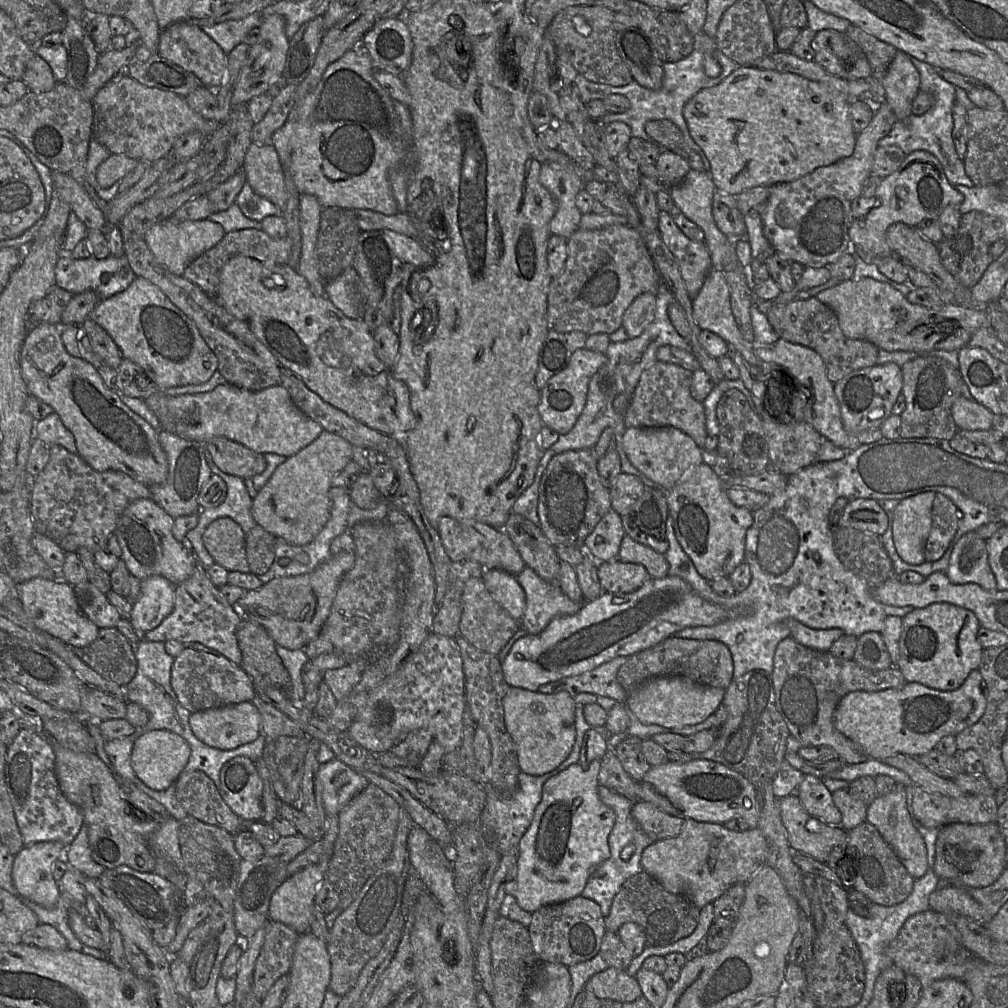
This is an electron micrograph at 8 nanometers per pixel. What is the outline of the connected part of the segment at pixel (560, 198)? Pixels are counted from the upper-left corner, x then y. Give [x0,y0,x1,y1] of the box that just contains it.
[539,163,584,239]

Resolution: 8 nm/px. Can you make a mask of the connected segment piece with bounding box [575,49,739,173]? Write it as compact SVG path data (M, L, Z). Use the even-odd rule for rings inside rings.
M694 49L690 55L677 62L664 62L664 77L662 87L658 90L651 90L641 86L635 80L624 86L611 86L607 84L595 83L588 80L584 75L578 73L576 77L576 85L579 90L581 100L586 104L590 100L602 100L611 94L621 94L630 101L630 108L621 113L607 113L602 117L605 125L611 122L620 121L626 123L631 128L631 136L639 137L647 141L653 141L645 131L645 124L650 120L667 119L673 122L682 132L686 143L699 154L704 164L705 172L710 171L710 164L702 149L697 145L691 137L686 121L683 116L683 108L685 104L701 89L713 87L721 83L728 77L739 65L731 58L724 55L720 50L716 49L715 58L721 66L719 76L710 78L704 73L704 54L699 49Z

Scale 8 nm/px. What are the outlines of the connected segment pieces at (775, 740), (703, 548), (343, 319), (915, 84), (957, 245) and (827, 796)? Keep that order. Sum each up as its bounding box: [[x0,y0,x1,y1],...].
[[668,670,789,789],[665,463,754,583],[216,255,417,438],[882,50,920,121],[937,211,994,289],[796,775,842,826]]

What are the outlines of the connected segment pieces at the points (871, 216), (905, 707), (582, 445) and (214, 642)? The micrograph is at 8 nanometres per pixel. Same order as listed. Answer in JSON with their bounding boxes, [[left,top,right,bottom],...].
[[849,150,964,258],[833,669,986,760],[512,282,690,526],[141,561,243,666]]

